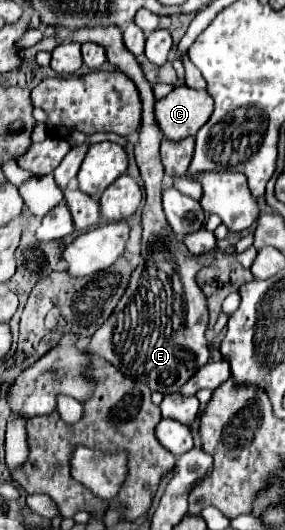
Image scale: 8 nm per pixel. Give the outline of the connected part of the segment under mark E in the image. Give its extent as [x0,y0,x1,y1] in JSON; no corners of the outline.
[36,25,210,395]

